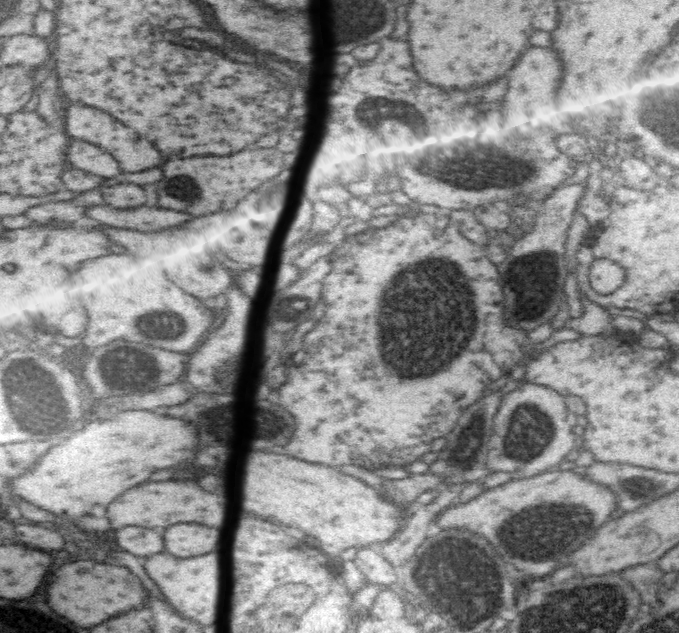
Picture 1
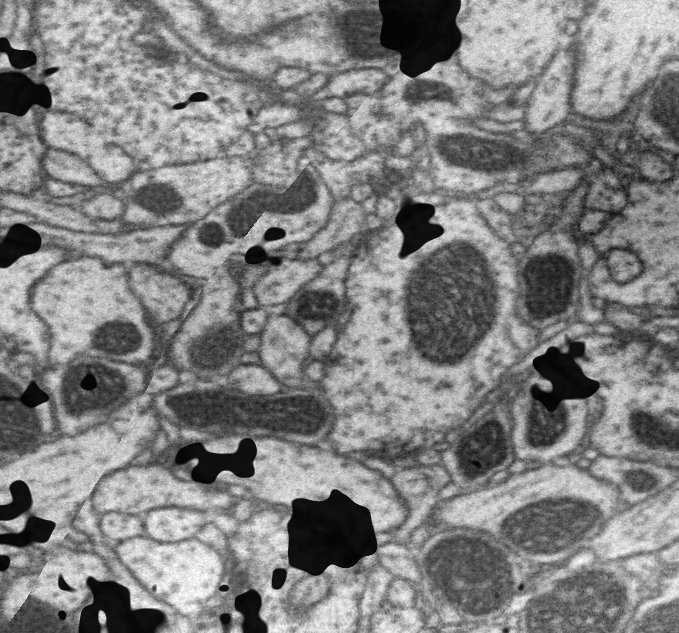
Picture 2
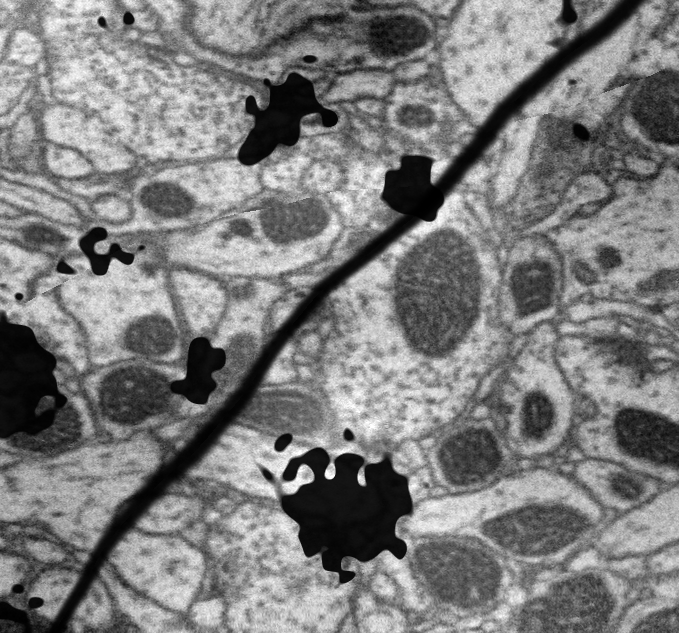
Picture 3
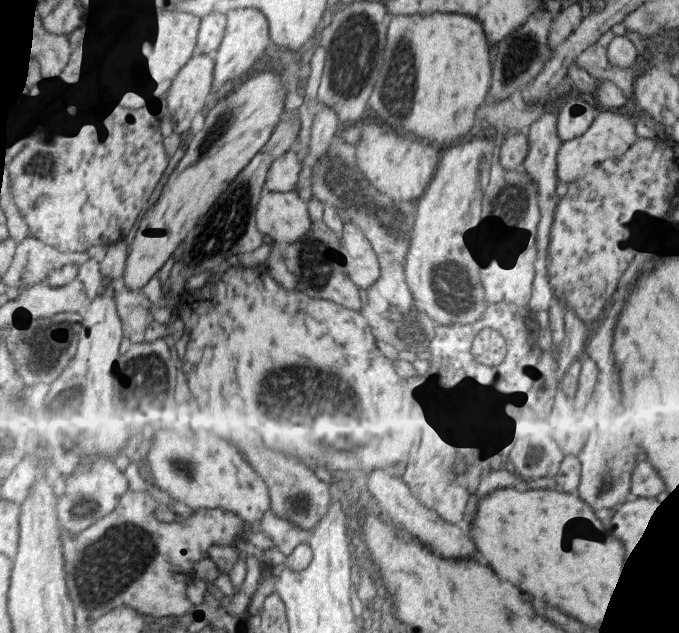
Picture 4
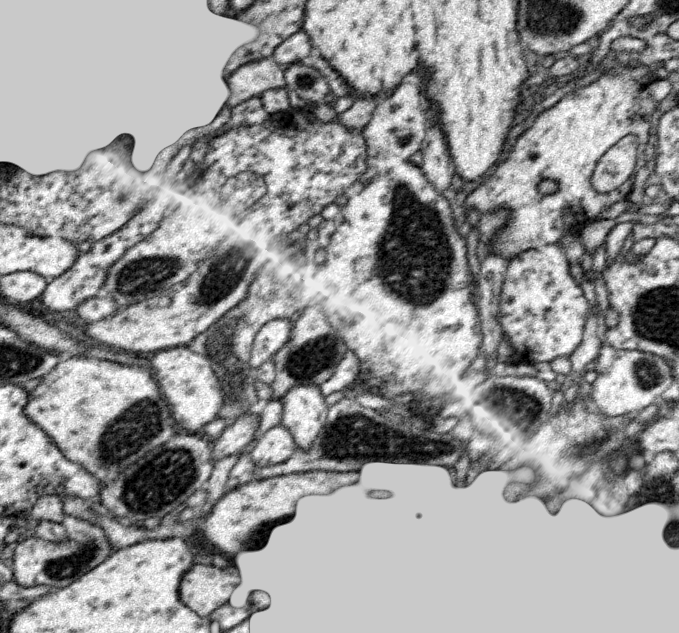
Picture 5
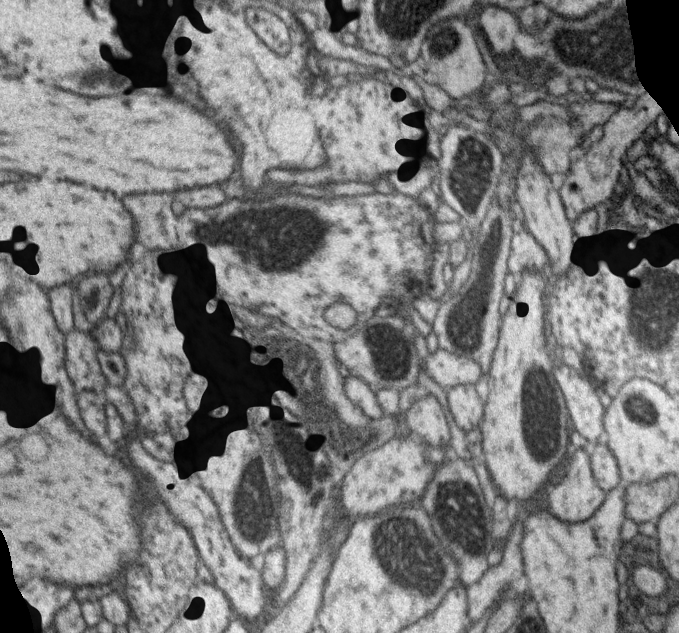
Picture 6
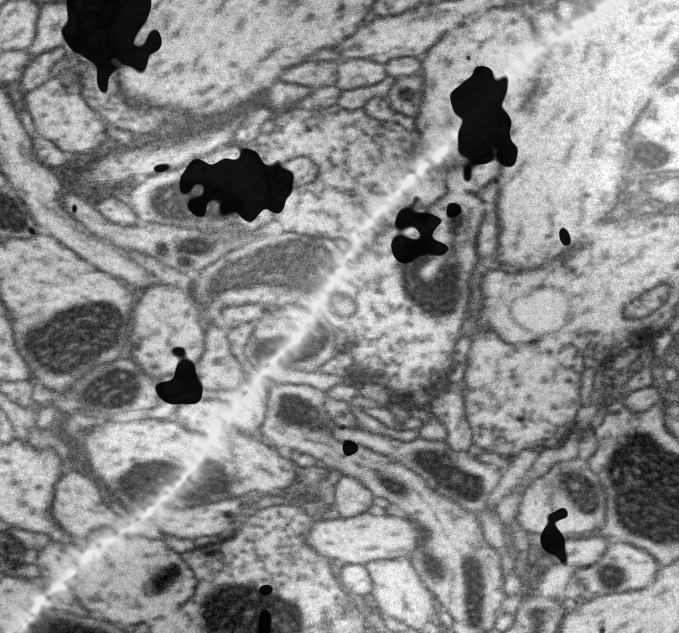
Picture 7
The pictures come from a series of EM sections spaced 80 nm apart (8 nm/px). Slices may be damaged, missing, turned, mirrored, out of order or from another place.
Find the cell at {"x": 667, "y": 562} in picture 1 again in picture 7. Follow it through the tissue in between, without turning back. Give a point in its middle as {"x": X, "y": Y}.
{"x": 626, "y": 568}

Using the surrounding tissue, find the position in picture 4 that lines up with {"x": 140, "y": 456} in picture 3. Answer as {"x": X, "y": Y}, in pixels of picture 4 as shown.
{"x": 302, "y": 46}

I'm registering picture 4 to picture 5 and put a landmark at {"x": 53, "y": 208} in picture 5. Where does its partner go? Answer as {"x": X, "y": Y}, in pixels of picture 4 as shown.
{"x": 618, "y": 185}

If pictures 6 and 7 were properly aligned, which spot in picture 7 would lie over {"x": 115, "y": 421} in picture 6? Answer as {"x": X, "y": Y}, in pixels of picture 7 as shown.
{"x": 296, "y": 90}

